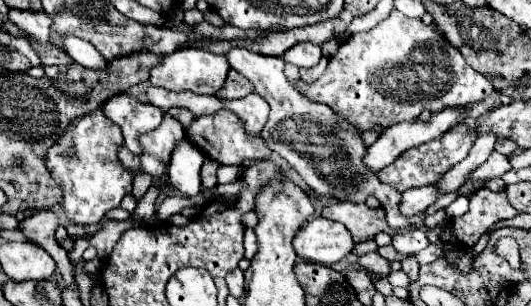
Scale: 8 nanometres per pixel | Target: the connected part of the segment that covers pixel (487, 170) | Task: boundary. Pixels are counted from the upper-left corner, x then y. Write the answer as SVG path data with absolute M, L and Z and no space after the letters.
M493 151L491 155L489 155L489 159L481 165L481 167L477 167L475 169L475 173L471 173L471 177L469 177L469 181L463 185L463 187L459 187L459 195L467 195L469 191L471 191L471 187L473 187L473 183L475 181L483 181L483 179L489 179L489 177L501 177L503 173L507 173L511 169L511 163L509 163L509 157L507 155L501 155L501 153L497 153L497 151Z

